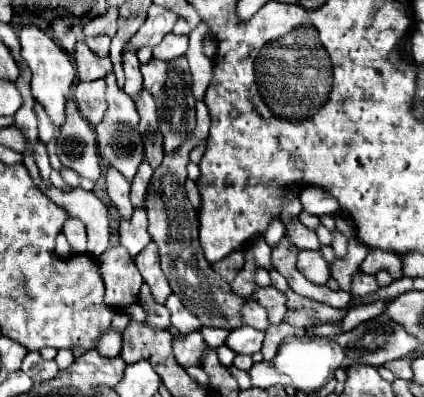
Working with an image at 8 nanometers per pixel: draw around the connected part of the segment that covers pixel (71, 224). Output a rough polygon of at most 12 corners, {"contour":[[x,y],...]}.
{"contour":[[69,217],[63,225],[75,255],[85,253],[85,227]]}

